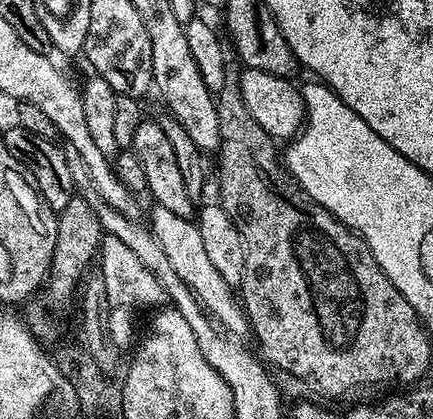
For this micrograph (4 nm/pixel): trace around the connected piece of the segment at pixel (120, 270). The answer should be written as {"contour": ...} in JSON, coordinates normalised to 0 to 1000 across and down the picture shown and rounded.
{"contour":[[[252,561],[231,578],[226,649],[240,659],[245,675],[249,802],[259,807],[266,823],[293,828],[300,821],[298,826],[303,826],[307,821],[305,792],[314,785],[314,745],[321,737],[351,742],[381,726],[383,706],[374,675],[328,632],[309,599],[300,599],[300,592],[291,589],[279,570]]]}

